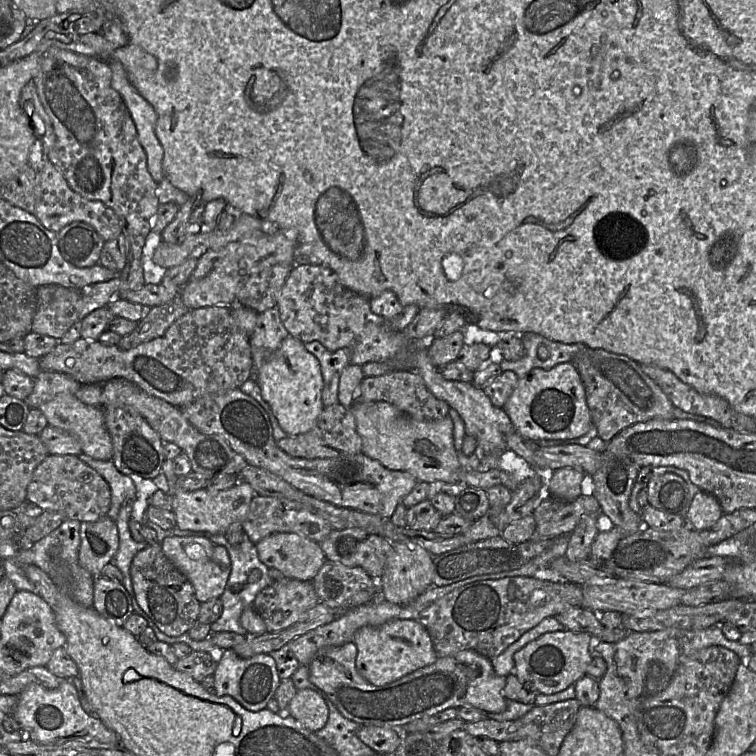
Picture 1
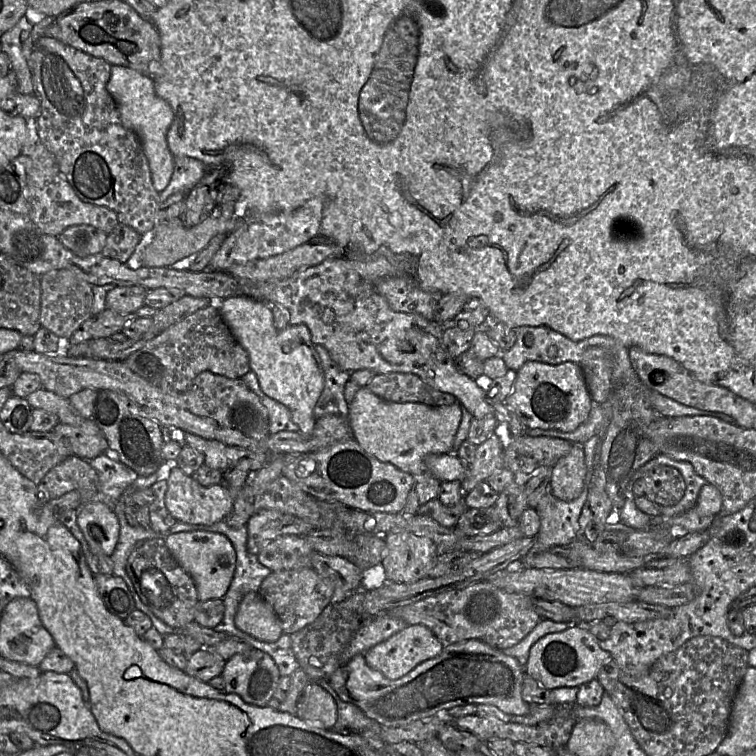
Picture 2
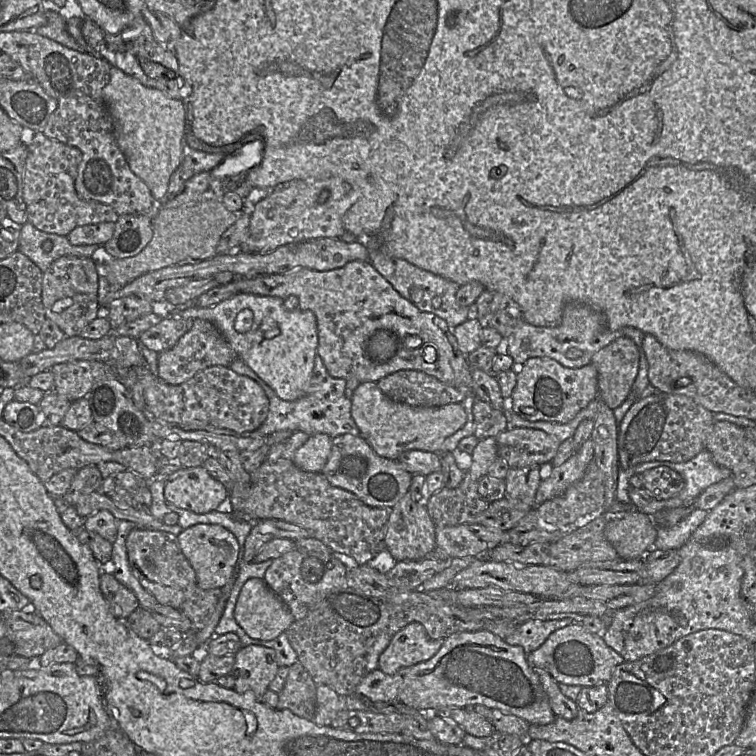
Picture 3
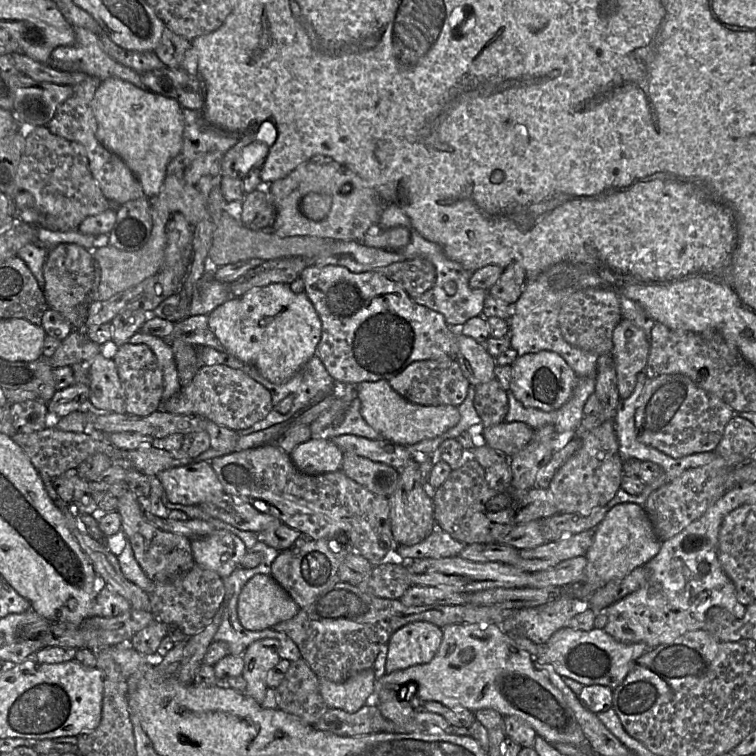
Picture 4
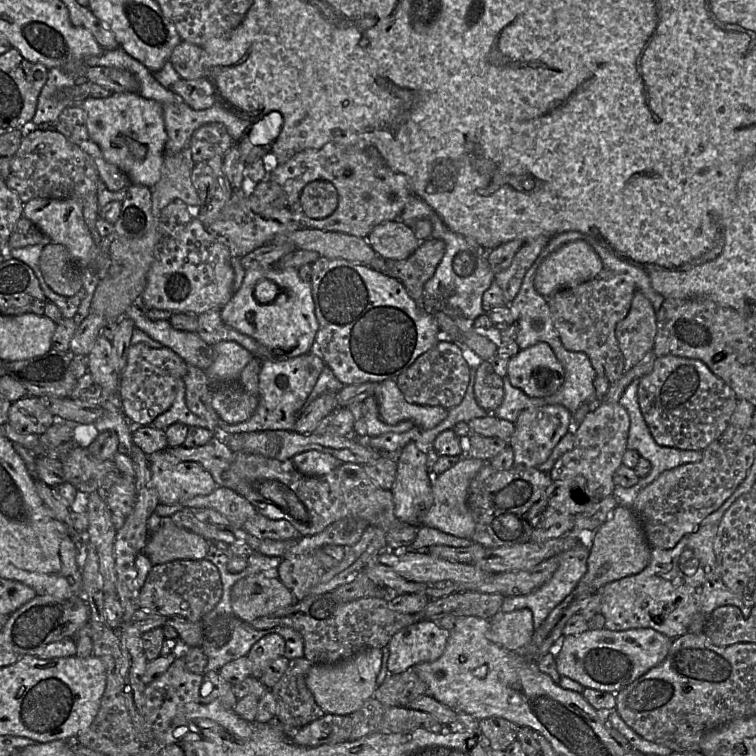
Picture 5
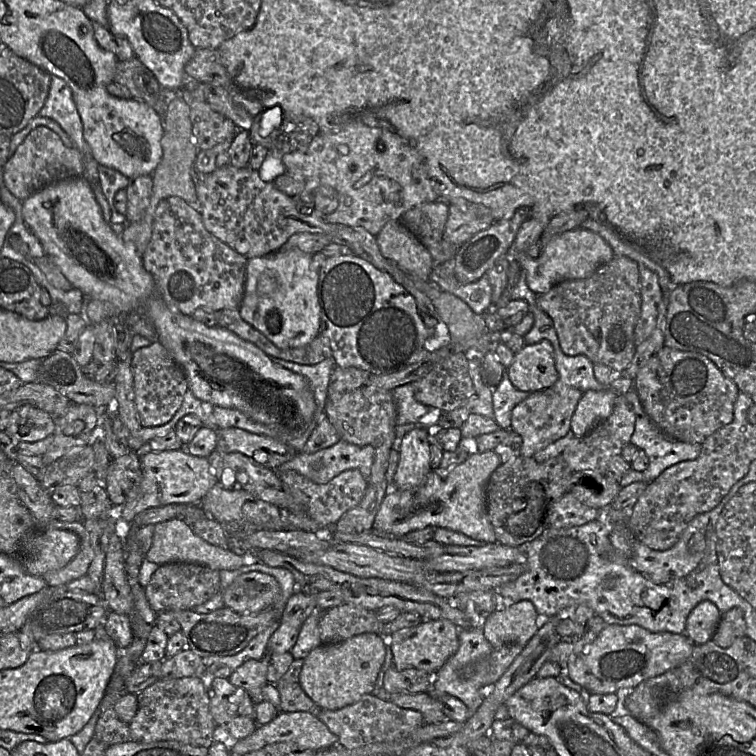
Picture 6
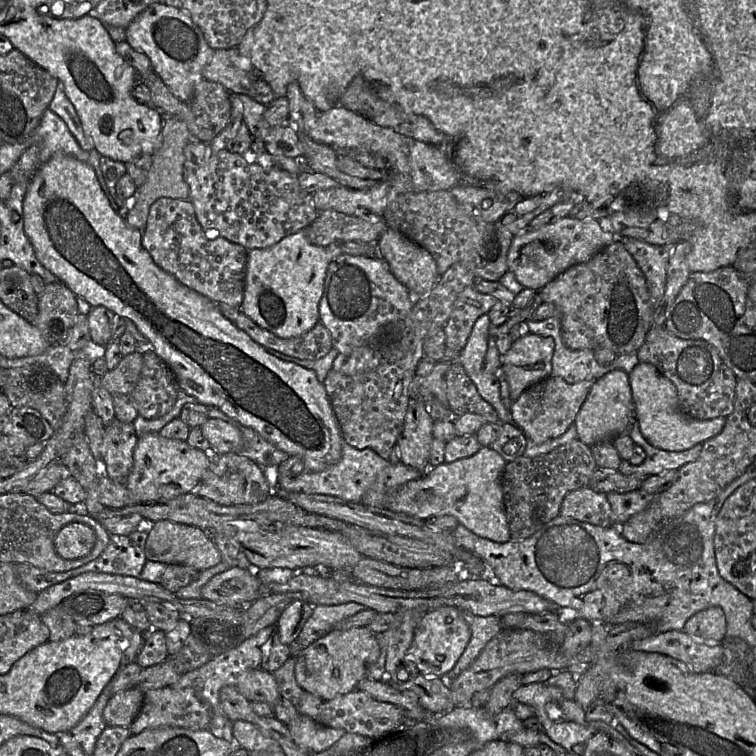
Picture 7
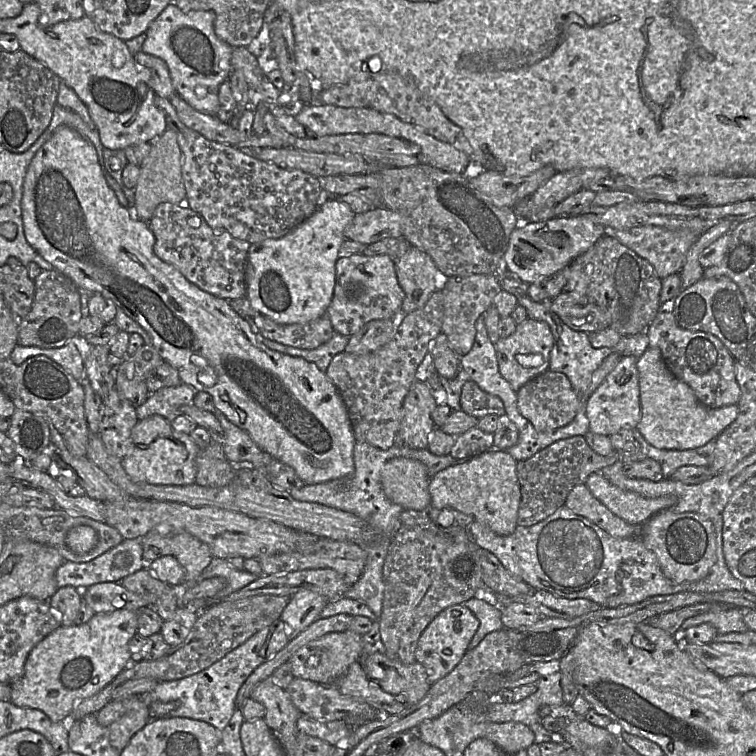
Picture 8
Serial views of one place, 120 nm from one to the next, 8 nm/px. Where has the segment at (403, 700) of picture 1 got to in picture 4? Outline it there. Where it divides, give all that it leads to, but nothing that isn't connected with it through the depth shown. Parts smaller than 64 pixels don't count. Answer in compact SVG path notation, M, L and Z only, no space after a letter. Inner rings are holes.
M451 624L443 627L442 644L435 657L427 664L412 666L403 670L398 670L390 674L383 675L378 681L375 679L374 698L377 703L398 700L402 689L409 684L415 683L418 689L418 694L422 702L435 701L439 702L451 709L467 709L476 712L480 709L494 709L502 716L516 716L529 724L538 734L549 743L566 743L574 746L590 745L588 738L585 736L580 725L578 724L575 715L567 704L562 692L552 685L547 674L535 666L535 658L526 650L522 649L512 637L507 634L498 624Z

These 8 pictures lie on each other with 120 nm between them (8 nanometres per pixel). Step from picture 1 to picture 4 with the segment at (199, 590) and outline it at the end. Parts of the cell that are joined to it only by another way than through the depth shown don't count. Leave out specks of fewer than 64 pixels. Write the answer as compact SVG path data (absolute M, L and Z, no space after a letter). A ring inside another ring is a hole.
M224 529L208 536L190 539L194 561L197 565L217 573L222 579L239 567L247 552L242 540Z

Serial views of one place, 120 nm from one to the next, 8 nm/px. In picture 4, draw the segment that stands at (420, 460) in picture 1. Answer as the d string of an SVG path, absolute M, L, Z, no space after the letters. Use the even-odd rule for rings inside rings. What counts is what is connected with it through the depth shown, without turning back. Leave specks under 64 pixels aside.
M387 380L358 384L357 398L361 402L361 415L383 440L402 446L435 438L460 421L460 413L451 405L418 405L401 397Z

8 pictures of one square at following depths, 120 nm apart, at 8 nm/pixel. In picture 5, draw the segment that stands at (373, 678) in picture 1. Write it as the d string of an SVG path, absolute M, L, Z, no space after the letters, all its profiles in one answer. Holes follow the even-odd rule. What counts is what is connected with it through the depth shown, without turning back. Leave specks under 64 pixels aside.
M420 620L396 632L388 643L390 674L400 674L418 664L438 659L445 650L449 631L436 621Z

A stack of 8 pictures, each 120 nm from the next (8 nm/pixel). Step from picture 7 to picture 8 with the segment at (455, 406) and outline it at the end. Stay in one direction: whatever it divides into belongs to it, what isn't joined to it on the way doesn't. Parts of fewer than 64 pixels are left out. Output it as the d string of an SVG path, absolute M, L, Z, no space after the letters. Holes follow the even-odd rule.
M473 380L466 381L461 390L461 409L467 414L480 419L486 415L505 414L503 401L494 395L483 391Z

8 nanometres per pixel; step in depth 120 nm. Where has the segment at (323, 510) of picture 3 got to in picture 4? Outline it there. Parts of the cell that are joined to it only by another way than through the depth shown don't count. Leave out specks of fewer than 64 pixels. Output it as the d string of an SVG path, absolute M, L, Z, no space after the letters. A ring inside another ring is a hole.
M265 444L256 448L247 449L239 452L232 452L227 455L223 455L220 457L215 457L211 459L209 462L212 469L214 470L217 478L219 479L221 485L223 486L225 494L232 496L235 499L241 501L248 501L260 512L270 513L271 515L278 518L283 524L287 525L290 528L293 528L299 531L303 537L309 539L333 539L334 536L338 532L344 532L349 539L350 544L352 545L352 552L355 551L368 561L370 561L373 565L378 565L381 563L384 557L386 558L396 558L397 554L394 554L395 550L398 548L399 544L395 541L391 525L390 525L390 505L388 498L376 495L366 488L349 478L342 471L329 472L318 475L309 475L301 472L293 463L289 454L282 451L276 444Z

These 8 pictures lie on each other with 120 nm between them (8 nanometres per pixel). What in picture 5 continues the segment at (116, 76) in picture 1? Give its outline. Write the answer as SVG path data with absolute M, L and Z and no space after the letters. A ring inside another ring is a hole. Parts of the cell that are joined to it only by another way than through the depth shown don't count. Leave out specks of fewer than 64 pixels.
M113 92L105 98L86 98L81 103L89 137L100 148L103 158L119 168L131 183L152 188L160 179L167 133L159 102L138 93Z

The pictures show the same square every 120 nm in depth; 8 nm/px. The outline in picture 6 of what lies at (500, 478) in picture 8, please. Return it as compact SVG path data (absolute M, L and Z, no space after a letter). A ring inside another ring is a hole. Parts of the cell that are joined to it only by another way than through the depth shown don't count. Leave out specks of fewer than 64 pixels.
M472 450L466 460L446 472L431 470L416 488L399 490L391 488L385 495L375 515L373 527L384 535L403 537L415 529L427 526L447 528L485 543L495 543L496 536L486 507L486 488L492 472L501 465L494 450Z

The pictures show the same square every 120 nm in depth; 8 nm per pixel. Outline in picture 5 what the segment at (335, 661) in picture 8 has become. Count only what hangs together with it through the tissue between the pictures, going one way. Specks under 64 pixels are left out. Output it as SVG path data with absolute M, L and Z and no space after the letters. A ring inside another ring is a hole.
M367 648L334 665L312 664L306 675L306 685L317 705L326 714L334 715L350 715L359 710L367 700L374 697L382 655L380 648Z

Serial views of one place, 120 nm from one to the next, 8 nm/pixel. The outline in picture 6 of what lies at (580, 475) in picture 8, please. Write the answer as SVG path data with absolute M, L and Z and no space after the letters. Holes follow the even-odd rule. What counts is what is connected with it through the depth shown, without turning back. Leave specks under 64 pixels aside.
M561 454L542 463L519 455L498 466L492 472L486 488L487 515L496 542L518 547L540 536L550 524L552 505L568 493L573 473Z

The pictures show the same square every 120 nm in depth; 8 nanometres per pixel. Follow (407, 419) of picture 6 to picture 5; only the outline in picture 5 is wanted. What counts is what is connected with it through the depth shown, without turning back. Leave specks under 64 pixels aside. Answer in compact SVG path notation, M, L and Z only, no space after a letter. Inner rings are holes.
M374 396L366 398L362 403L362 416L355 420L353 425L353 433L359 437L371 438L388 432L404 433L415 426L409 420L394 425L385 423L379 415L378 403Z

